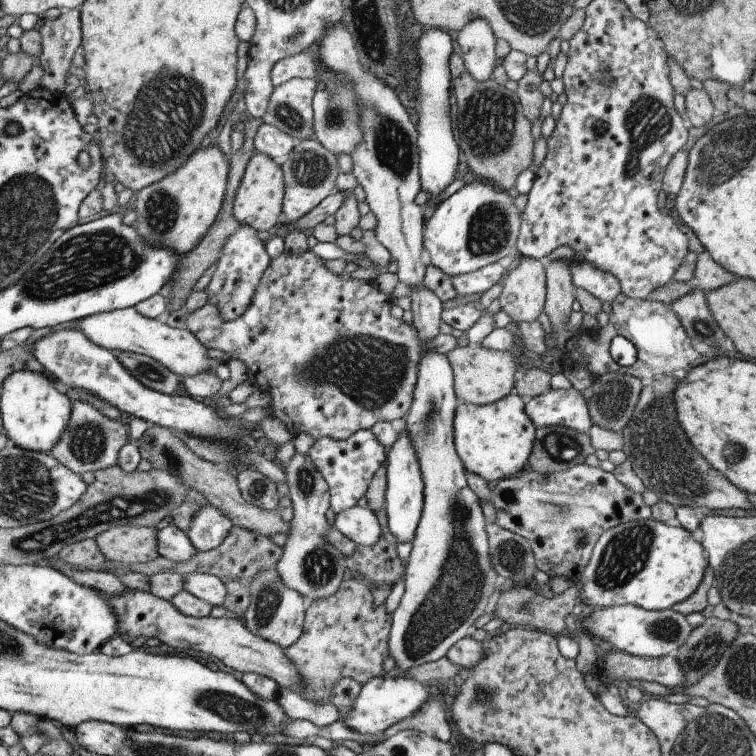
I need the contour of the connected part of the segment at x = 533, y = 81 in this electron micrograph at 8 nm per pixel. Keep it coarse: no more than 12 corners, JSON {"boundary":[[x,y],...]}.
{"boundary":[[534,66],[517,81],[514,91],[523,116],[540,116],[544,98],[541,74]]}

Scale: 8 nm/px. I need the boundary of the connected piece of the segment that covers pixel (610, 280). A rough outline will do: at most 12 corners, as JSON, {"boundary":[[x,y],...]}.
{"boundary":[[570,262],[571,282],[611,302],[620,284],[587,262]]}

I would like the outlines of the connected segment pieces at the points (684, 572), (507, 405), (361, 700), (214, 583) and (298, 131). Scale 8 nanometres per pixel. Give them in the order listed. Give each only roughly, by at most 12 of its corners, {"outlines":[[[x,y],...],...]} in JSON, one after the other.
{"outlines":[[[673,521],[618,524],[574,577],[591,608],[687,600],[708,569]],[[511,392],[458,403],[453,446],[492,485],[517,475],[536,426]],[[373,677],[341,720],[361,735],[419,712],[431,692],[415,679]],[[183,574],[183,590],[211,606],[225,602],[213,575]],[[314,79],[272,88],[261,121],[295,142],[313,134]]]}

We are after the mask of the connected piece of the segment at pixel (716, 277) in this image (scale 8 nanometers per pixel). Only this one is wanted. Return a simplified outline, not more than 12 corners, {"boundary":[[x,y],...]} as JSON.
{"boundary":[[708,252],[696,255],[693,279],[704,293],[737,276],[713,262]]}

